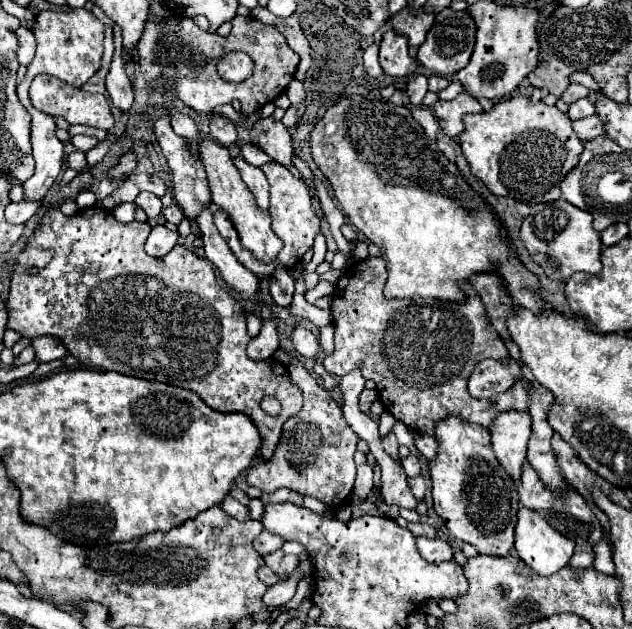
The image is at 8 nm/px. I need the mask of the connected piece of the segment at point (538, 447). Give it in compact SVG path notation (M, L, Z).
M540 386L540 420L532 420L534 434L528 440L528 462L552 490L558 490L562 486L564 478L558 470L556 458L554 458L552 446L550 446L550 440L554 434L554 430L550 428L550 424L546 420L546 412L548 412L550 404L552 404L550 390Z

